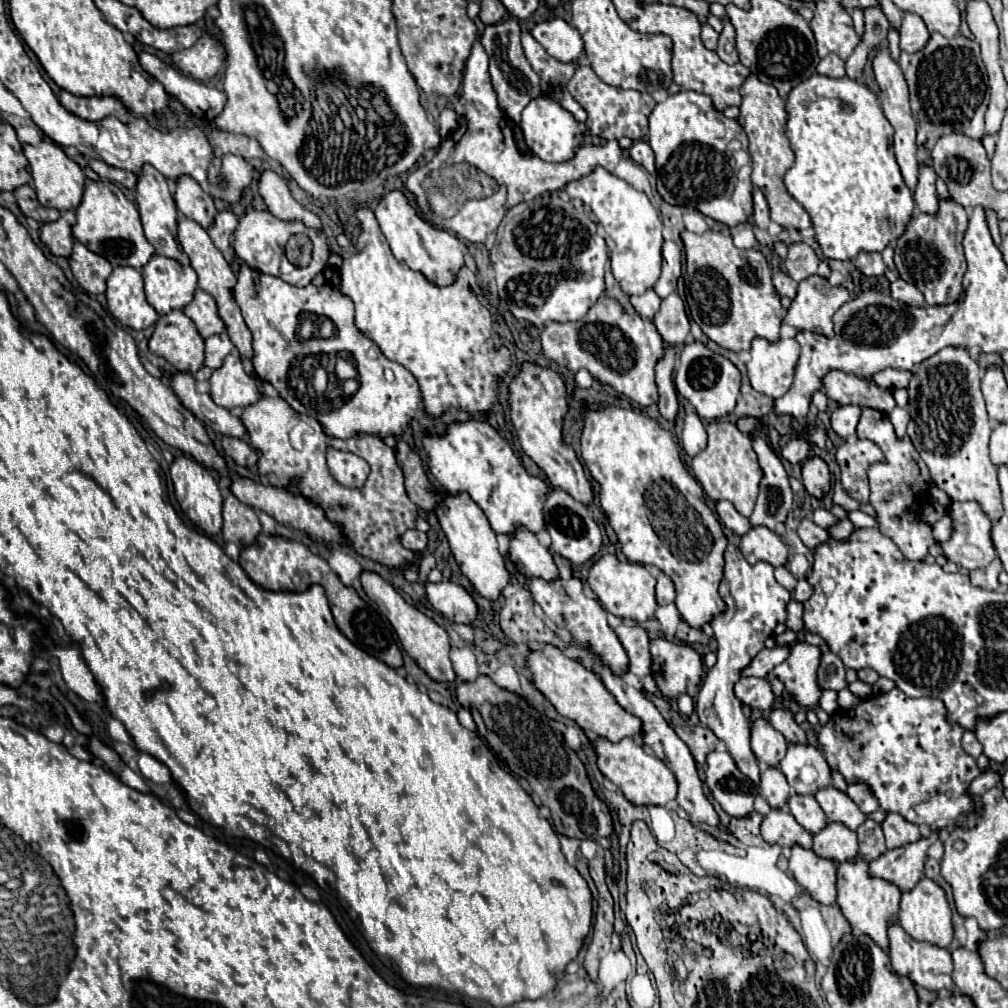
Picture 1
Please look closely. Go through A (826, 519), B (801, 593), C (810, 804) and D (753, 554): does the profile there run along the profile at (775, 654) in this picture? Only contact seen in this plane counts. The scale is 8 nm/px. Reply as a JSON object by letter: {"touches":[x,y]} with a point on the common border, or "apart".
{"A":"apart","B":"apart","C":"apart","D":"apart"}

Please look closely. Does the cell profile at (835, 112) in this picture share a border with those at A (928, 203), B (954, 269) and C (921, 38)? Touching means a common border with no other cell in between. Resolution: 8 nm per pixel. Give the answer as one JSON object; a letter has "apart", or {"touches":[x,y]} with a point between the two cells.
{"A":{"touches":[914,201]},"B":{"touches":[904,229]},"C":"apart"}

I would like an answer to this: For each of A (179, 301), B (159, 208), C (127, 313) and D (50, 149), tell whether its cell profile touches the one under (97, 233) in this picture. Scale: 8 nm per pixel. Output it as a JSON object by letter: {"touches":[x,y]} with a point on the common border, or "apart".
{"A":{"touches":[148,261]},"B":{"touches":[143,229]},"C":{"touches":[128,266]},"D":{"touches":[82,195]}}

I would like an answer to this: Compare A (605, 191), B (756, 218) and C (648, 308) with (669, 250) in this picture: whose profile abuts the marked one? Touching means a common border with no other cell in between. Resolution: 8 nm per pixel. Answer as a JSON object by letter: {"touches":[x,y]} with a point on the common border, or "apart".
{"A":{"touches":[661,264]},"B":"apart","C":{"touches":[656,293]}}

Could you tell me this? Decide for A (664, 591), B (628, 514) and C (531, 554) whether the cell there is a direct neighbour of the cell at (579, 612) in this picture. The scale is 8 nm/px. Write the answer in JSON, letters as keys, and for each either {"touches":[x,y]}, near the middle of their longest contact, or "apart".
{"A":"apart","B":"apart","C":{"touches":[543,579]}}

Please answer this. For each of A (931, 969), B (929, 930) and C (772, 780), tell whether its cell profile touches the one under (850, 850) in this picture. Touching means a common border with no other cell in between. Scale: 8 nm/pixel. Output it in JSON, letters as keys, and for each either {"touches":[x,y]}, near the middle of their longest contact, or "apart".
{"A":"apart","B":"apart","C":"apart"}

